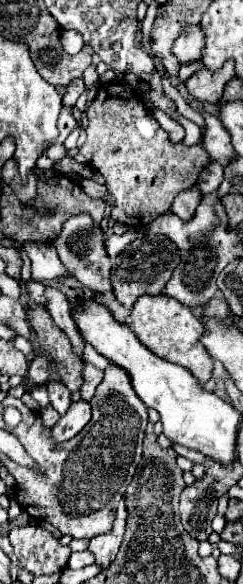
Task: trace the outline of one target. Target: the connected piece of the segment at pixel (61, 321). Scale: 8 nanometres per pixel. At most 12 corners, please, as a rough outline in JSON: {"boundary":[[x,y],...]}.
{"boundary":[[48,286],[46,310],[82,356],[80,338],[66,294]]}

